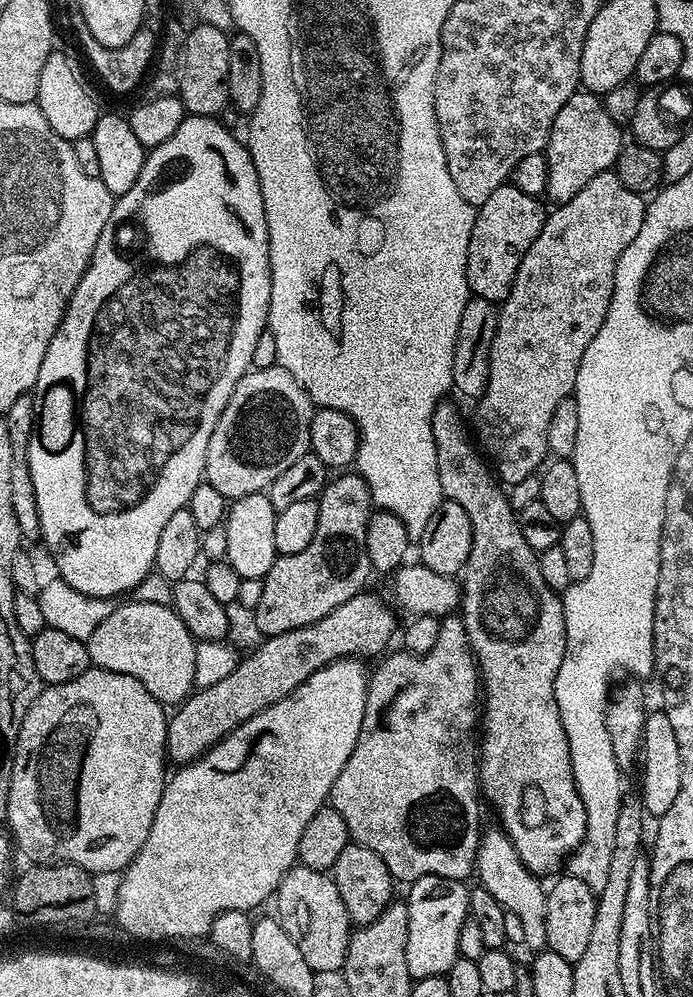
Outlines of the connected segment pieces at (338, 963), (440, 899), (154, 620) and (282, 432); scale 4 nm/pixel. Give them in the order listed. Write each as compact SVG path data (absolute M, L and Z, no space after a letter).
M293 866L276 888L275 900L276 908L280 911L280 923L292 935L298 950L302 950L302 958L306 958L313 973L339 973L348 953L350 921L342 902L342 894L338 894L338 886L331 875L327 871L319 872L313 868Z
M423 876L411 881L406 897L408 906L408 937L406 938L406 966L410 970L413 981L427 976L442 976L447 974L450 966L454 966L456 957L460 955L460 931L468 915L469 889L459 880L447 880L441 876Z
M131 603L113 607L110 618L105 618L98 626L98 630L90 634L86 643L93 665L118 674L130 674L130 678L138 678L138 682L142 682L142 686L146 686L146 690L154 694L158 703L165 706L179 706L194 692L197 641L193 639L190 630L183 624L174 607L166 604Z
M279 366L271 368L257 368L250 370L238 382L238 386L234 386L234 394L230 394L230 402L226 406L226 410L222 410L222 414L218 418L218 424L214 426L214 434L210 434L210 446L206 450L206 466L204 467L204 476L206 483L214 486L214 490L218 490L218 494L222 494L225 500L231 502L249 496L255 492L264 492L271 488L272 483L278 478L278 474L283 474L294 462L298 462L298 458L305 456L309 452L308 443L310 442L310 422L314 405L310 397L306 394L306 390L292 377L286 369Z

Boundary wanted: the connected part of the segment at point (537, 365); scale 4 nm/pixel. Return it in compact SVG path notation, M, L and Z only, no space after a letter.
M615 171L603 172L598 174L598 178L590 178L590 182L586 182L586 186L582 186L582 190L578 190L578 194L574 194L574 198L570 198L570 202L555 205L545 215L542 234L538 234L538 238L534 238L534 246L530 246L530 250L526 250L526 258L522 258L522 266L518 266L514 286L508 297L499 305L497 333L494 334L493 345L490 346L488 384L485 386L483 396L477 399L474 404L476 406L475 439L478 441L483 455L490 461L495 475L505 485L511 486L522 482L522 478L537 475L538 469L545 463L544 456L549 455L546 430L550 430L550 418L554 415L554 406L558 406L558 402L562 402L562 398L573 395L576 391L576 379L582 362L582 354L586 354L586 346L590 346L594 334L598 334L598 330L602 330L602 322L606 322L606 314L610 310L612 301L614 274L618 266L618 258L622 258L622 250L626 250L626 246L630 246L630 242L634 242L634 238L638 238L638 230L642 230L645 207L645 197L634 190L626 190L626 186L622 186Z

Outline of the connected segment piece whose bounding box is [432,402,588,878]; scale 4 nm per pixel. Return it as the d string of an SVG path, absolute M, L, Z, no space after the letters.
M448 403L436 405L432 429L444 499L458 502L458 506L470 514L472 527L472 549L462 573L459 611L482 677L482 696L488 699L482 704L484 741L481 739L478 744L478 788L483 799L496 807L500 815L499 827L512 843L516 857L533 876L544 878L547 872L556 872L559 868L561 871L565 861L584 841L588 829L584 803L574 782L566 730L562 726L554 694L558 666L562 666L566 652L564 601L550 586L546 586L539 555L526 543L526 538L522 538L517 509L513 508L505 489L470 439L469 429L468 432L464 429L463 418L456 413L455 406Z

